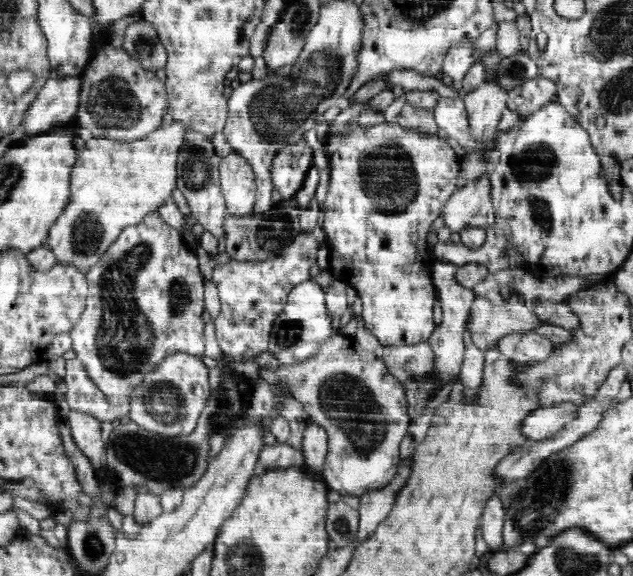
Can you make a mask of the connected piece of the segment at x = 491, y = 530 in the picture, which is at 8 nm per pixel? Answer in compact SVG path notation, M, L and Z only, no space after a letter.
M495 493L484 509L479 527L481 538L493 552L503 551L507 548L504 542L505 515L506 511L503 509L501 499Z

